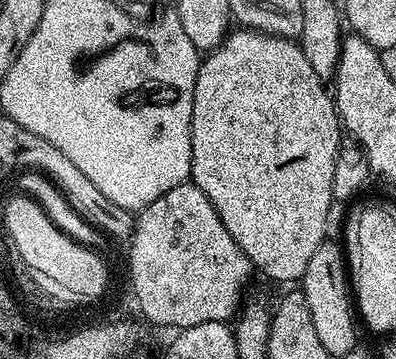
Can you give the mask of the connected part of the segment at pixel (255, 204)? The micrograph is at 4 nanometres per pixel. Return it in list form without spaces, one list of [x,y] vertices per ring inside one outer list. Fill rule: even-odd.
[[[241,27],[236,31],[230,32],[229,36],[222,41],[221,46],[212,50],[202,60],[197,72],[197,78],[195,79],[195,91],[193,92],[193,110],[191,111],[191,171],[189,172],[189,176],[192,184],[197,185],[199,191],[203,191],[203,195],[207,195],[207,199],[211,199],[211,207],[215,207],[219,219],[223,219],[223,227],[227,227],[227,231],[231,231],[231,239],[235,239],[235,243],[239,243],[243,255],[247,255],[247,259],[252,263],[254,270],[258,274],[266,273],[273,281],[293,281],[289,283],[297,283],[300,282],[302,275],[307,271],[307,263],[311,263],[311,255],[315,255],[315,251],[327,237],[325,228],[329,225],[329,208],[334,208],[335,205],[333,196],[331,195],[331,178],[333,178],[335,172],[337,152],[341,150],[342,140],[343,126],[340,117],[337,116],[337,107],[333,104],[330,90],[327,88],[326,82],[319,75],[315,75],[315,70],[311,68],[311,63],[307,63],[307,55],[303,55],[300,44],[296,40],[287,37],[272,37],[266,33],[257,33],[253,29]]]

